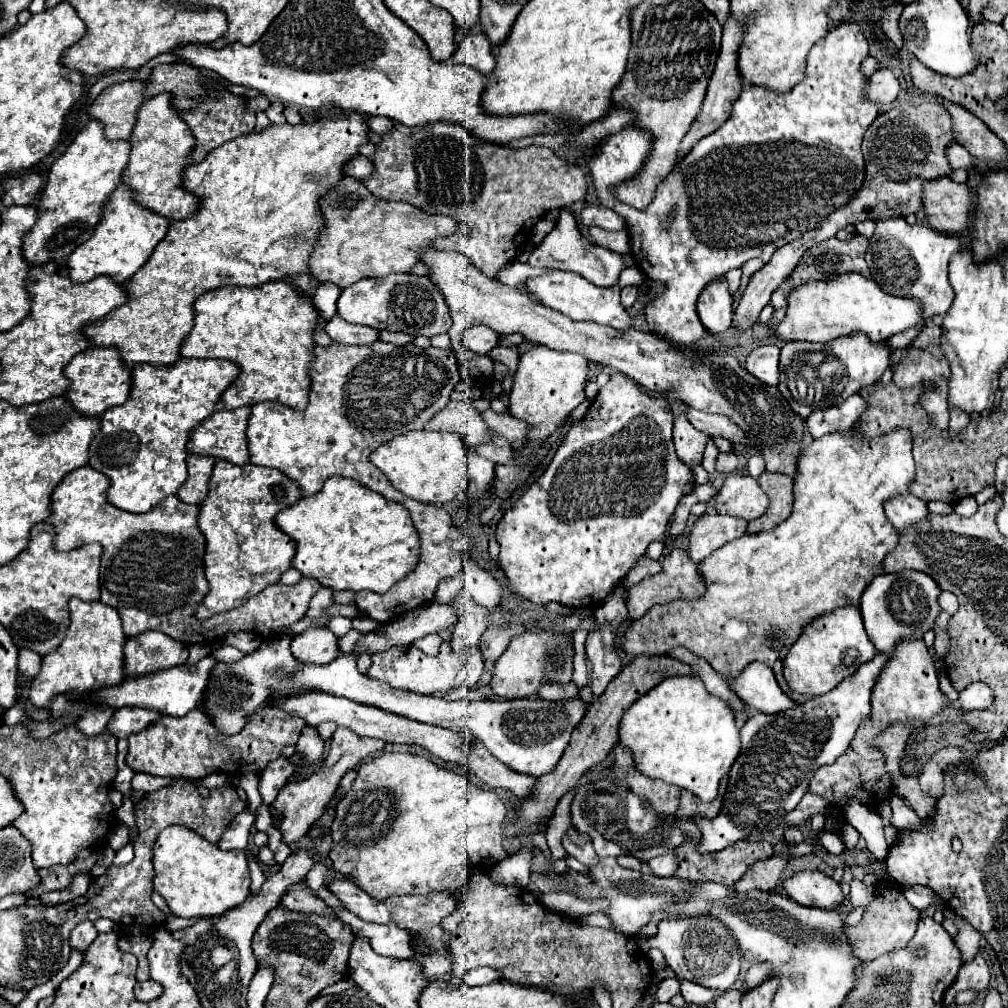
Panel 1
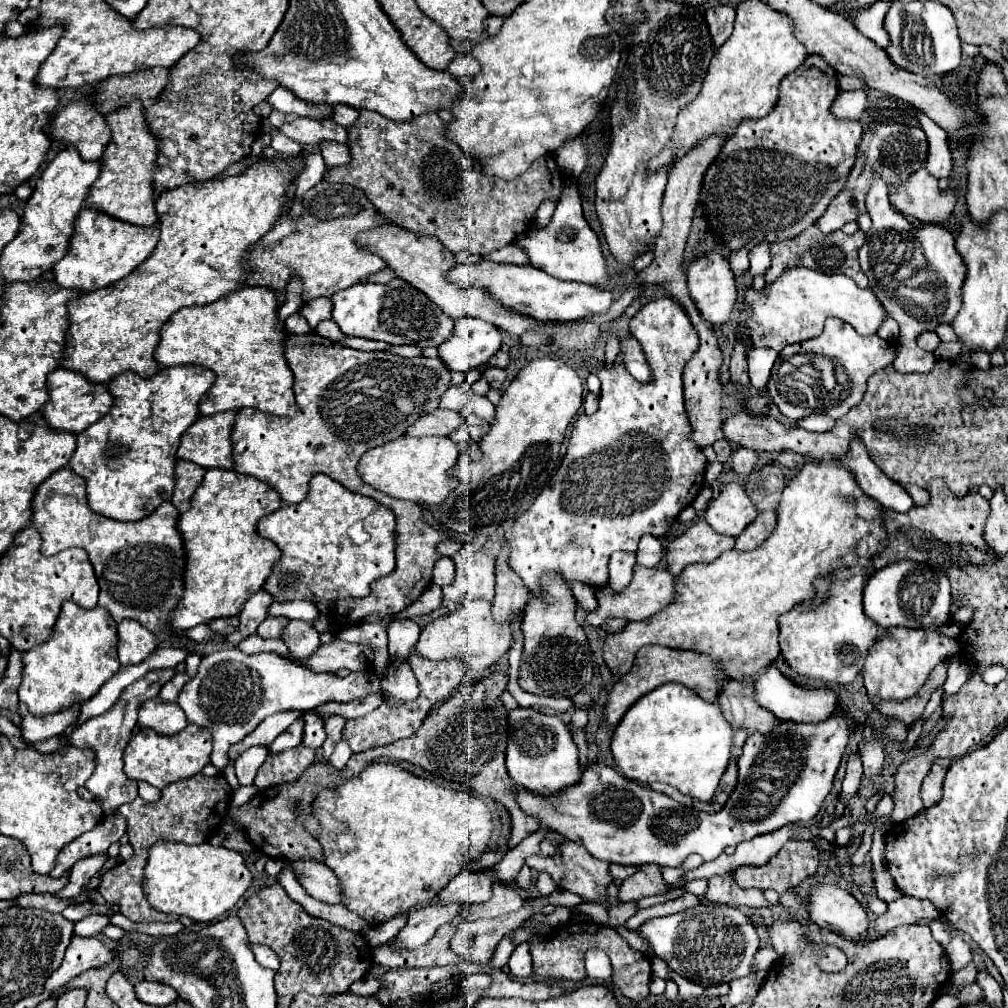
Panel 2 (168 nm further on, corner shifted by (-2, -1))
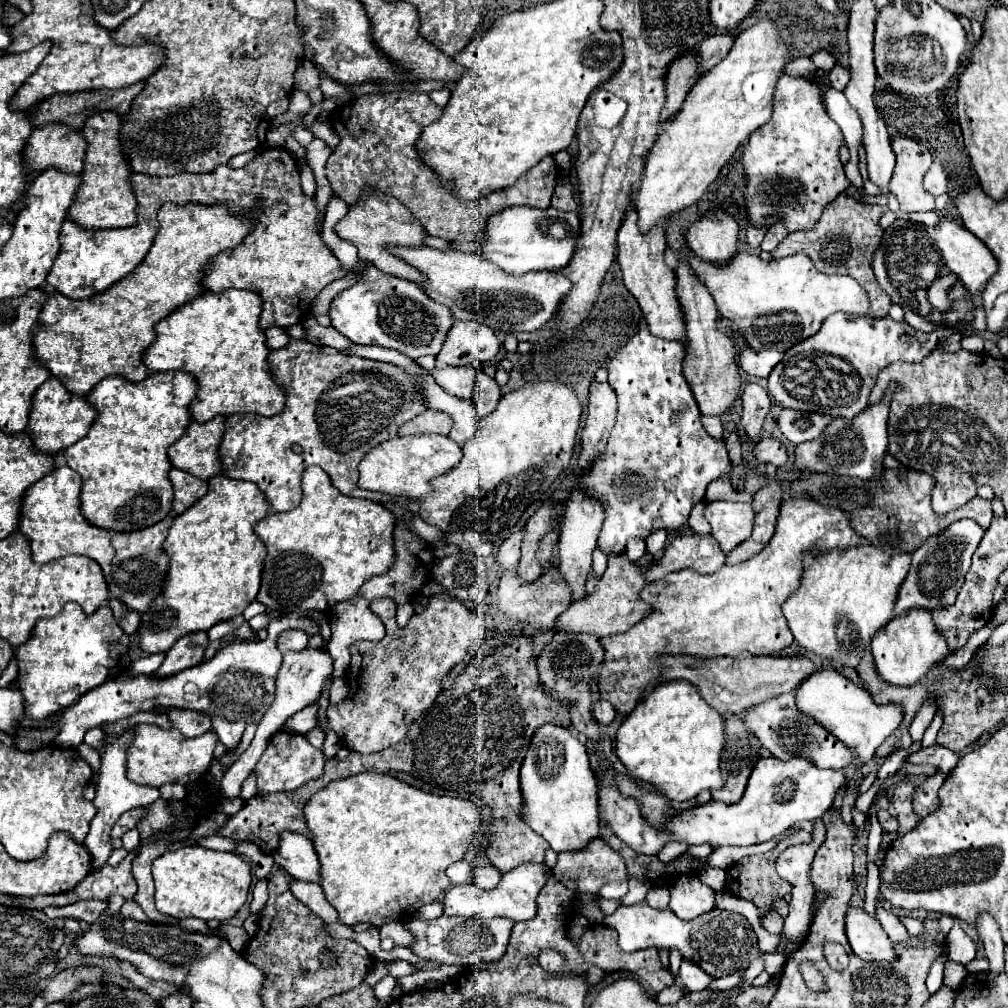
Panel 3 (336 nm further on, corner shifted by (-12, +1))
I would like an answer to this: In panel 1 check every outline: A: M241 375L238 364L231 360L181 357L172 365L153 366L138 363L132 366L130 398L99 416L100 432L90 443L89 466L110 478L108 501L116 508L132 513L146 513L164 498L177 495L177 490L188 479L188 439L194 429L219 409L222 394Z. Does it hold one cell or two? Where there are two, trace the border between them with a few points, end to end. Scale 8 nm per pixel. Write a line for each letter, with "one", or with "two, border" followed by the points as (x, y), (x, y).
A: one

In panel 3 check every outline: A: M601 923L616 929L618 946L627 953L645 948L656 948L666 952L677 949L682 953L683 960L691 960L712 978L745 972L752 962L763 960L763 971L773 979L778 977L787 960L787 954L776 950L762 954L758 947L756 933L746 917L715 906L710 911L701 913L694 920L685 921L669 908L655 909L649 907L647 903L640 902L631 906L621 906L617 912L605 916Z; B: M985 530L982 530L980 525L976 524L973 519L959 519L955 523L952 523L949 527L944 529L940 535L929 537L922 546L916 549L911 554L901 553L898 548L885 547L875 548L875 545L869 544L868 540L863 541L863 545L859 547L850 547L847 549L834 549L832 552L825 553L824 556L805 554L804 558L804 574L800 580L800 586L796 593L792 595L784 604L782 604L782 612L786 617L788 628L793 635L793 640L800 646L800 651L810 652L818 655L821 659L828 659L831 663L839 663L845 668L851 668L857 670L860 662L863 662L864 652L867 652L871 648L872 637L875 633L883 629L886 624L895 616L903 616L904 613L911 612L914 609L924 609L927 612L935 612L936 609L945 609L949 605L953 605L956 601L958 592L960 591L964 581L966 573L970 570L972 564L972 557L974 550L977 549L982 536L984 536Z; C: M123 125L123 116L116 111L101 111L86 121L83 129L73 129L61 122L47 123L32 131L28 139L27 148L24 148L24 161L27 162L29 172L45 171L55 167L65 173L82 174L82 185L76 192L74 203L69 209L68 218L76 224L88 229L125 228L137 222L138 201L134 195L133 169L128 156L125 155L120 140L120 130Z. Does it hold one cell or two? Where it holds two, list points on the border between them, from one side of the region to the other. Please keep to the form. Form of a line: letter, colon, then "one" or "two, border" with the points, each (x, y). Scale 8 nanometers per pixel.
A: one
B: two, border (911, 554), (907, 572), (896, 589), (892, 602), (892, 611), (895, 615)
C: two, border (81, 129), (83, 136), (87, 140), (86, 155), (81, 173)

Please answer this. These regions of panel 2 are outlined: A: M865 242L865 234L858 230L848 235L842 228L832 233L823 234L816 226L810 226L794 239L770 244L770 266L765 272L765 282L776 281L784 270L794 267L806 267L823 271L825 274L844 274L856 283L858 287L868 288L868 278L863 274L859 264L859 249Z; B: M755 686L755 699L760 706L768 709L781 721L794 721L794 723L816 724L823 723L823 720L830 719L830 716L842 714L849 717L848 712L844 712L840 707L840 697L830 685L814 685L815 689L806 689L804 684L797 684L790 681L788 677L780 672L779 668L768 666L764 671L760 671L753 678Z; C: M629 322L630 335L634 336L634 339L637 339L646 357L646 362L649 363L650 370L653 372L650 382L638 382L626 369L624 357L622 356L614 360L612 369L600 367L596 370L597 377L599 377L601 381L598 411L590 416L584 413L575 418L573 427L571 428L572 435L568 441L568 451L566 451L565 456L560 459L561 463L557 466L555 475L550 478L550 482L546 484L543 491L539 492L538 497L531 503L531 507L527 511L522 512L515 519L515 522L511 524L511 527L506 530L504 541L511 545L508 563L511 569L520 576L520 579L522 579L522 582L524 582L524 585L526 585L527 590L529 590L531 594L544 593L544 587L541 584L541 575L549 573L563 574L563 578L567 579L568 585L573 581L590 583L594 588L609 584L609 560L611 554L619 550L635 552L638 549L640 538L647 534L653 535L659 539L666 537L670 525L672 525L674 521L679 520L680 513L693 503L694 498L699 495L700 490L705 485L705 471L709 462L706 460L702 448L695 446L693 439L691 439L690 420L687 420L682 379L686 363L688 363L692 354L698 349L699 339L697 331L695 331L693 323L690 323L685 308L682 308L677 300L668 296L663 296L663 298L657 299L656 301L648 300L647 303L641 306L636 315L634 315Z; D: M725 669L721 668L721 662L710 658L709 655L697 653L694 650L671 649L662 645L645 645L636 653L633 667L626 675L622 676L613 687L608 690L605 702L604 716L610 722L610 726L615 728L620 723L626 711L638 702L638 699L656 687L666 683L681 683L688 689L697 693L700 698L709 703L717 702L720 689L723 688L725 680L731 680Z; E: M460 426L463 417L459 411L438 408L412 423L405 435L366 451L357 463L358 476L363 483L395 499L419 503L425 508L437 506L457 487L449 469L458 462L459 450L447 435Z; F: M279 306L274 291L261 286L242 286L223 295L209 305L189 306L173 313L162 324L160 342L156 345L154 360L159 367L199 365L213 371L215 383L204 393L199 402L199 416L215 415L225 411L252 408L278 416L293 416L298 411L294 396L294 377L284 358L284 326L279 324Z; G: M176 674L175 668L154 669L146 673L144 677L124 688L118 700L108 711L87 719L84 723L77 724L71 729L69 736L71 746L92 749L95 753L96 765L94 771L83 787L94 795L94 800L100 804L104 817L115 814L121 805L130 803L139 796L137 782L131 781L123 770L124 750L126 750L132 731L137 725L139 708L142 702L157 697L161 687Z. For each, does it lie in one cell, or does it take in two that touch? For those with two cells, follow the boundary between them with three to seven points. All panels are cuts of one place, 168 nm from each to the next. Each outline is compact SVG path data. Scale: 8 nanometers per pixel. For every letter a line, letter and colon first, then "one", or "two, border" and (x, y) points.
A: one
B: one
C: one
D: one
E: two, border (405, 435), (426, 435), (446, 436)
F: one
G: one

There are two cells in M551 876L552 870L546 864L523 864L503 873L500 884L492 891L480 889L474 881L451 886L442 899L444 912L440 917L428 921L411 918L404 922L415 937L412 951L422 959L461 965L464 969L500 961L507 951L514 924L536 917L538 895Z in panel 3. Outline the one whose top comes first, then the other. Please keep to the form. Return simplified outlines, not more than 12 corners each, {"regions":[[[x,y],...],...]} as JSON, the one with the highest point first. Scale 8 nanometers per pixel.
{"regions":[[[523,864],[492,891],[451,886],[446,917],[534,919],[552,870]],[[441,915],[404,927],[422,959],[464,969],[504,957],[517,921]]]}

